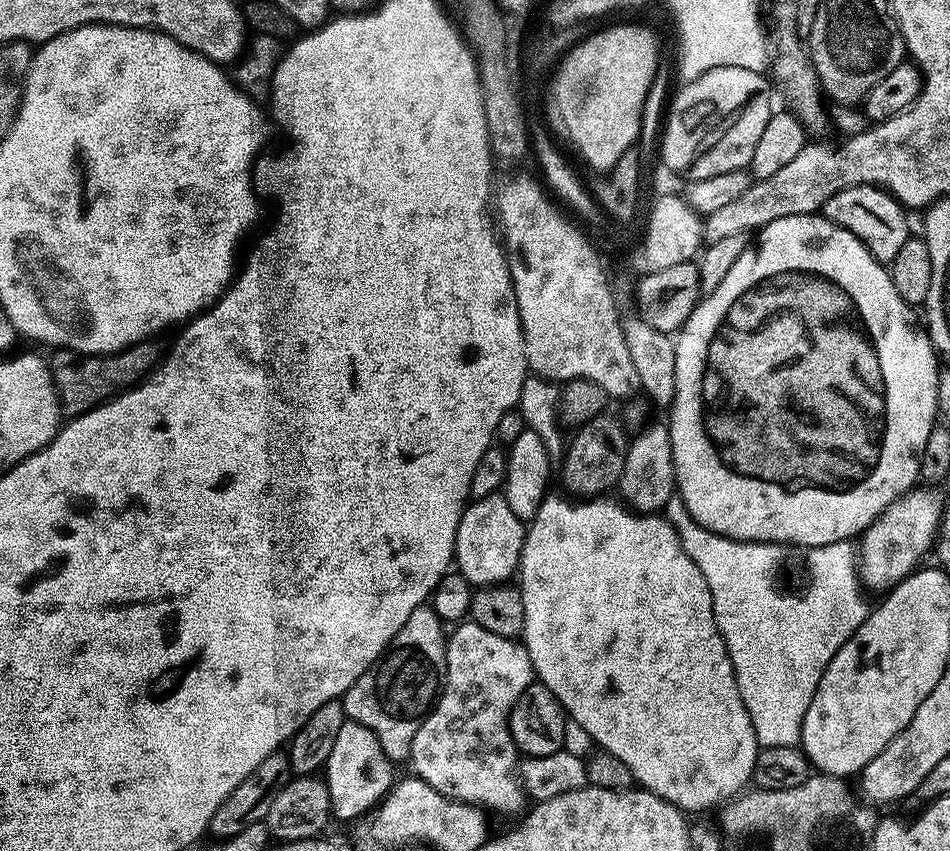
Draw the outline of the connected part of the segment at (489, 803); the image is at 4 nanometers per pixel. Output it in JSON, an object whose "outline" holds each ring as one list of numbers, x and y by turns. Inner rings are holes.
{"outline":[[460,622,453,628,456,629,453,632,451,629,444,645,442,687,430,711,419,721,416,733,412,736,411,771,419,780,425,780,430,786,434,786,434,790,438,790,443,796,475,804,489,813,501,812,508,816,511,812,518,811,524,800,526,801,526,793,514,771,517,767,518,749,508,729,508,709,517,693,525,685,533,683,530,654,519,639,494,634,481,624]]}

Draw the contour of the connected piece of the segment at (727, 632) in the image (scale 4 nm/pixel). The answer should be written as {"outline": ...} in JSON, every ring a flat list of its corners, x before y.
{"outline":[[678,494,671,495,665,502,662,515,674,526,682,550,690,554,690,562,694,562,698,570,702,570,702,578,706,578,706,586,712,595,714,622,730,654,736,685,754,726,757,745,766,748,799,745,800,727,820,675,831,662,832,655,864,623,870,611,869,605,864,605,865,593,853,545,851,548,851,543,837,542,815,549,808,560,808,585,801,592,783,592,772,577,779,574,780,563,784,560,784,552,780,549,783,547,779,543,735,540,733,536,718,534,699,524,690,510,686,510,684,499]]}

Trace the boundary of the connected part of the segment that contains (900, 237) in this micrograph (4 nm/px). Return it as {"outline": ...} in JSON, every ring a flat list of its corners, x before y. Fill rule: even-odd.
{"outline":[[855,184,833,192,825,201,822,214,830,222,850,230,850,234,867,246,874,259,881,262,891,262,910,238,908,220,904,217,906,212,900,201,891,192,877,188,875,184]]}

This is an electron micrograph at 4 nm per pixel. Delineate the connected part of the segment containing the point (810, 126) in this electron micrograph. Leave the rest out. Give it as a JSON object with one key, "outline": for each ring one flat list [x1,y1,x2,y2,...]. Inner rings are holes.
{"outline":[[780,4,776,8,776,40,780,43,780,49,775,49,770,63,770,80,778,91,784,95,787,111,798,118,805,133,820,138,827,128,830,128,830,117,826,111,826,106,820,102,822,89,820,79,816,76,816,71,812,69,812,61,805,49,802,47,802,40,796,37,796,26,792,22,792,12,786,5]]}

